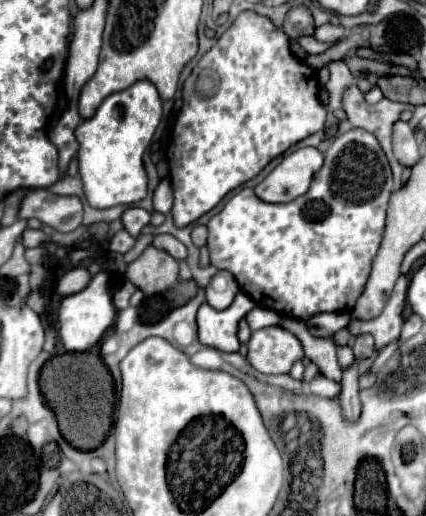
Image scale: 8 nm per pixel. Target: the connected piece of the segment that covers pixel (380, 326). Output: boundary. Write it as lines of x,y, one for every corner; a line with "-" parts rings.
400,276
382,314
372,320
356,322
356,318
354,318
354,320
350,320
348,330
372,334
374,342
376,342
376,350
382,350
388,344
396,342
400,338
400,328
402,328
402,310
406,304
406,290
408,290
408,280
406,280
406,276

